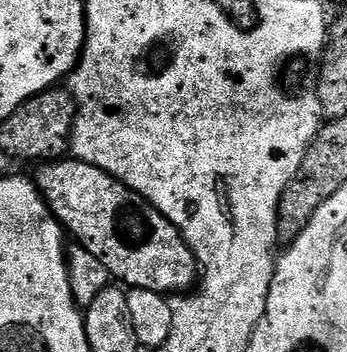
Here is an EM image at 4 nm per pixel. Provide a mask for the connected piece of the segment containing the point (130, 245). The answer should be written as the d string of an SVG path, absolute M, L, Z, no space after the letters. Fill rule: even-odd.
M64 157L59 161L48 161L37 175L34 175L36 188L48 203L52 214L60 220L61 227L77 244L85 247L98 257L109 270L111 278L125 288L150 289L161 293L184 293L197 282L198 264L196 254L188 248L180 231L154 205L150 205L138 193L131 191L124 183L118 182L110 173L94 165L84 163L75 157Z

